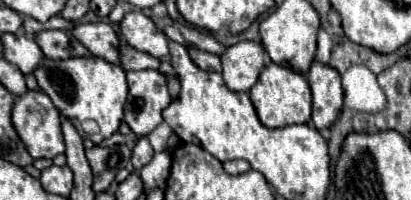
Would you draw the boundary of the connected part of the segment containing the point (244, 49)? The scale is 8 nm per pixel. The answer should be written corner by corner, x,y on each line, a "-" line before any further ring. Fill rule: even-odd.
238,42
220,58
224,84
232,92
250,92
264,70
264,50
258,42

